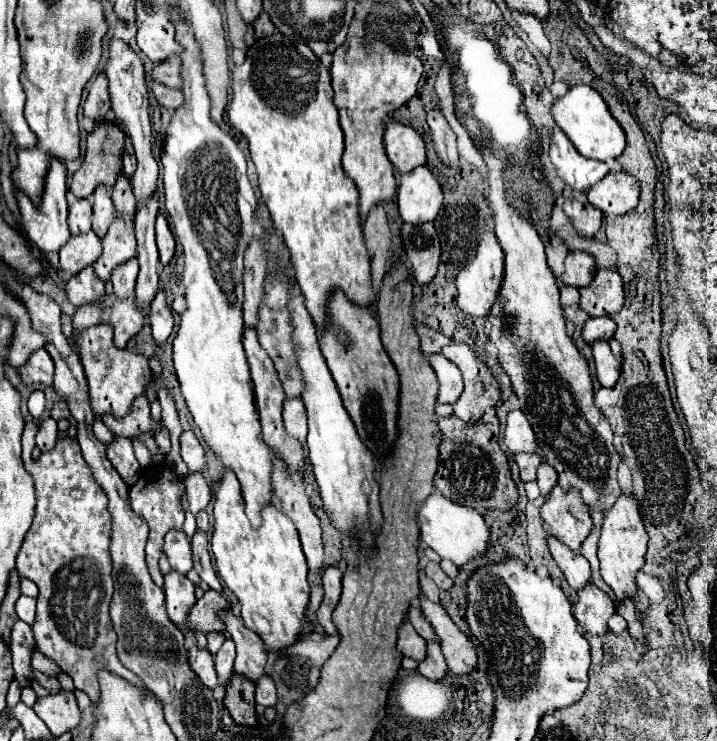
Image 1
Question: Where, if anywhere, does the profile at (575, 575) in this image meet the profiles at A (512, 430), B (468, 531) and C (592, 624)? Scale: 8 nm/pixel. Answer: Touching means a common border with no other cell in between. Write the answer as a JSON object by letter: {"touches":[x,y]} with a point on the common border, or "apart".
{"A":"apart","B":"apart","C":{"touches":[584,585]}}

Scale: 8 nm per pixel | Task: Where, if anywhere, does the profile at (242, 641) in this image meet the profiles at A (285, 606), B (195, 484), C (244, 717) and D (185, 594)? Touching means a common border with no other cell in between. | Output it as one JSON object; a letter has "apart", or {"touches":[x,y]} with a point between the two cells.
{"A":{"touches":[246,625]},"B":"apart","C":{"touches":[244,677]},"D":"apart"}

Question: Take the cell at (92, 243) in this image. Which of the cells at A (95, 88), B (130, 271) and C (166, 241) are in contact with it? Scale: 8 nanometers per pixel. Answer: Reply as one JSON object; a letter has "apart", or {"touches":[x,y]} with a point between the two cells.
{"A":"apart","B":"apart","C":"apart"}

